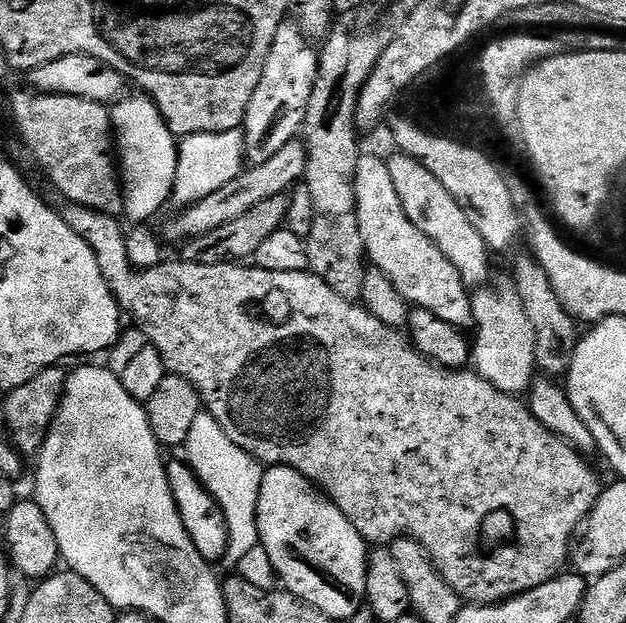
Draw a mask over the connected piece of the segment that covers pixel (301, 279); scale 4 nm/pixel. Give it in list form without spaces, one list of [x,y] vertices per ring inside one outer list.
[[[67,203],[65,207],[61,209],[64,222],[68,222],[68,226],[72,226],[72,230],[76,230],[76,234],[80,234],[80,238],[84,238],[88,242],[88,246],[92,246],[92,254],[96,254],[96,262],[100,262],[100,274],[104,274],[104,278],[108,282],[112,294],[118,299],[119,305],[128,313],[129,319],[131,316],[134,319],[131,321],[146,335],[149,347],[155,348],[160,354],[160,358],[164,358],[164,366],[167,373],[183,376],[185,380],[192,382],[194,388],[200,394],[203,409],[210,412],[216,418],[216,422],[220,422],[220,426],[224,426],[224,434],[228,434],[228,438],[232,438],[232,442],[236,442],[236,446],[240,446],[240,450],[252,454],[263,466],[282,464],[285,468],[291,468],[300,474],[304,474],[304,478],[308,478],[312,483],[318,485],[325,492],[328,499],[342,511],[344,518],[348,518],[348,522],[352,522],[352,526],[356,526],[356,530],[361,534],[362,539],[366,541],[367,545],[388,546],[392,541],[401,536],[410,536],[413,540],[419,540],[424,546],[426,553],[432,558],[432,562],[438,567],[440,575],[448,582],[448,586],[452,586],[452,590],[456,590],[456,594],[461,596],[463,601],[472,604],[497,604],[499,600],[510,600],[511,597],[518,596],[521,592],[527,592],[544,582],[553,580],[555,576],[565,569],[562,568],[565,564],[567,567],[568,557],[571,555],[572,545],[576,540],[576,533],[583,527],[586,517],[590,515],[590,512],[596,506],[598,495],[602,493],[604,484],[603,481],[598,481],[598,476],[594,473],[593,466],[586,461],[589,459],[567,440],[560,438],[552,430],[545,428],[531,414],[529,407],[523,401],[522,404],[518,401],[521,399],[517,395],[502,392],[492,382],[488,382],[483,376],[478,375],[473,370],[455,370],[453,368],[444,368],[442,365],[434,363],[434,361],[428,359],[424,354],[417,352],[414,349],[413,343],[403,333],[403,337],[398,333],[401,331],[397,327],[380,322],[380,318],[373,316],[367,308],[362,307],[361,303],[336,294],[336,290],[332,290],[332,286],[328,286],[319,276],[315,276],[309,270],[304,272],[273,272],[272,270],[264,270],[257,266],[239,266],[234,262],[224,264],[195,264],[193,260],[181,258],[175,258],[175,260],[167,259],[154,268],[139,270],[134,267],[134,264],[128,258],[128,250],[126,249],[127,233],[124,231],[124,228],[122,232],[121,226],[118,225],[120,223],[119,217],[109,216],[103,212],[97,212],[91,208],[80,206],[79,204]]]

